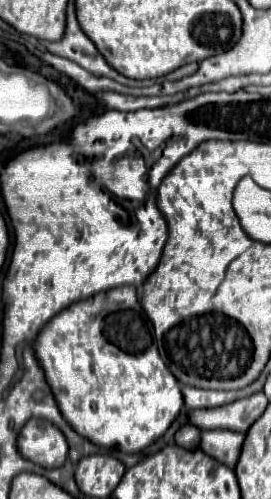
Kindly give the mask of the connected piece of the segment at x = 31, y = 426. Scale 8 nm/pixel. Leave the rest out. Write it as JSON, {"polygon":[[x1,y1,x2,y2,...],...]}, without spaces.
{"polygon":[[30,419,28,425,22,427,18,447,22,457,48,469,62,467,68,459,66,437,62,437,62,431,56,425,42,419]]}

